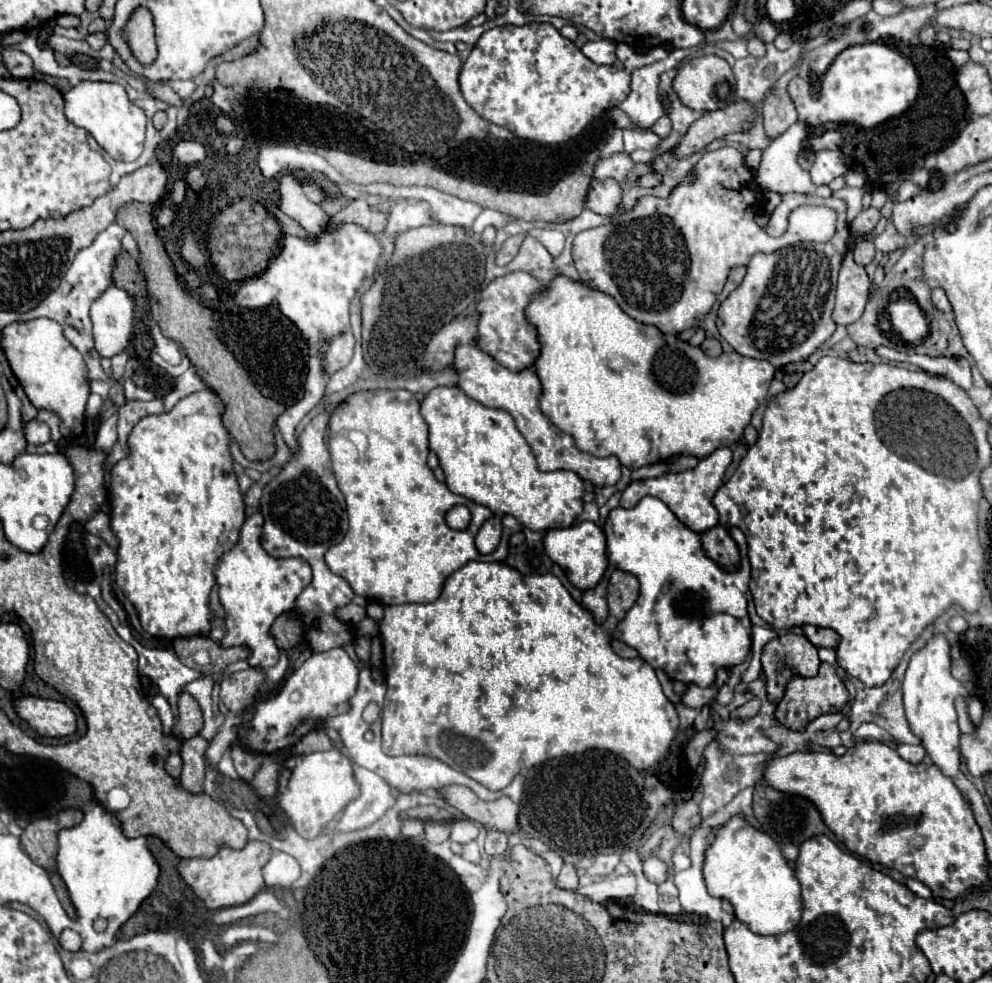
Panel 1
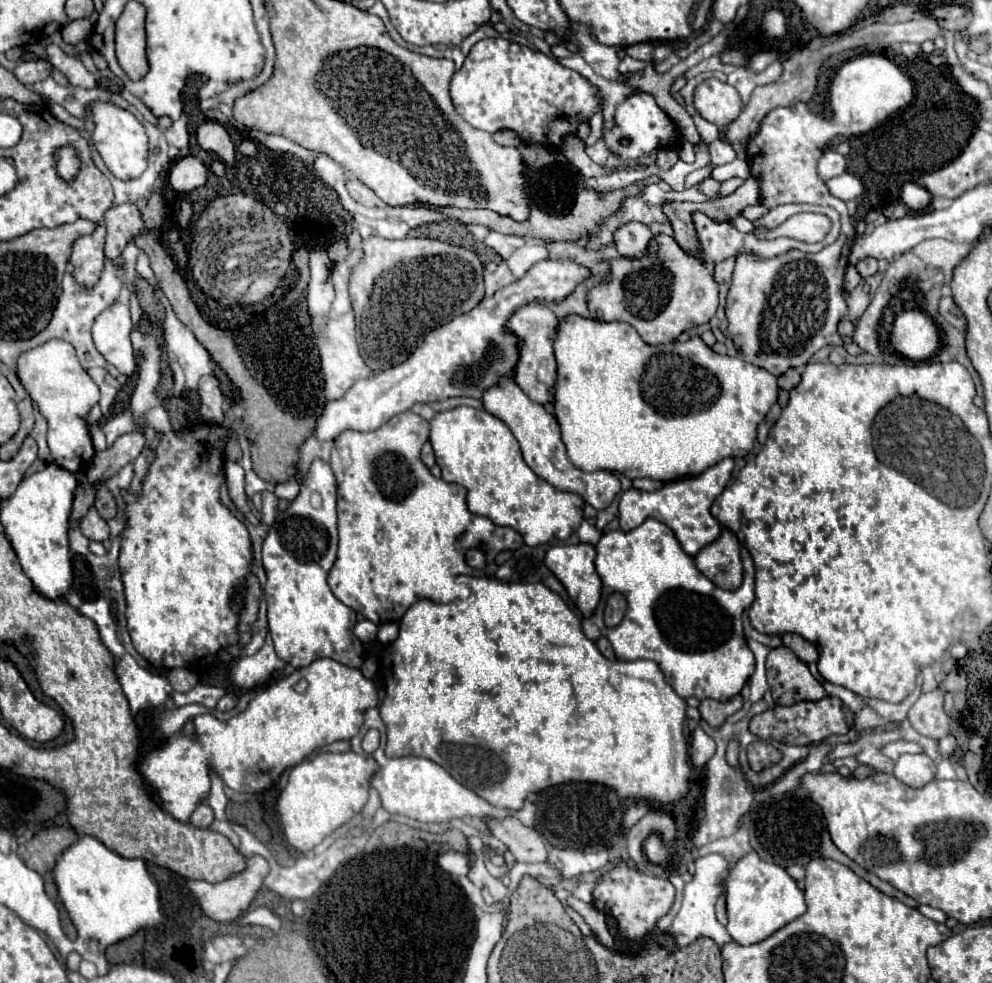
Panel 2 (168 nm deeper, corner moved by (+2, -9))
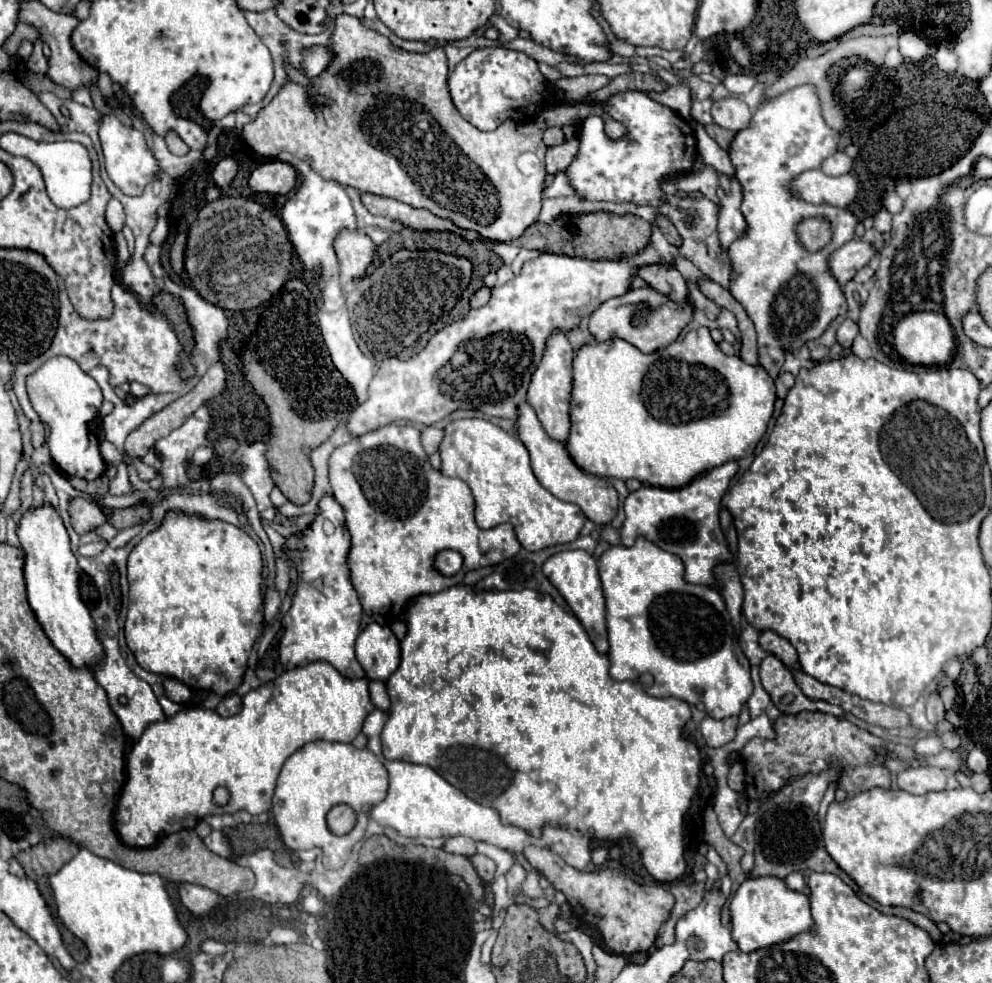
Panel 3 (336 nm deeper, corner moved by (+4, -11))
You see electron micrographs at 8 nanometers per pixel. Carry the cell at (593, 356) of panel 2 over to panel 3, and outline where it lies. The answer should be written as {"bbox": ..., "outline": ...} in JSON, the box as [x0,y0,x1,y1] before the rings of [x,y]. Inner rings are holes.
{"bbox":[566,328,776,488],"outline":[[[708,328],[690,330],[684,340],[680,340],[680,342],[676,340],[668,348],[664,348],[662,352],[658,350],[658,352],[652,352],[652,354],[642,354],[636,346],[632,346],[630,342],[626,342],[622,338],[610,338],[610,340],[604,340],[604,342],[584,344],[584,346],[580,346],[576,350],[574,360],[572,360],[572,402],[570,402],[570,422],[572,422],[572,426],[570,426],[570,436],[566,440],[566,450],[570,454],[570,458],[576,462],[576,466],[580,466],[588,474],[604,476],[604,478],[618,478],[618,480],[636,478],[636,480],[640,480],[644,484],[650,484],[650,486],[680,488],[680,486],[686,486],[692,478],[696,478],[698,474],[702,474],[702,472],[706,472],[710,468],[716,468],[716,466],[720,466],[720,464],[724,464],[728,460],[738,460],[738,458],[752,456],[754,450],[756,450],[756,444],[764,436],[766,426],[768,426],[768,422],[772,418],[774,400],[776,400],[774,378],[762,366],[750,366],[740,356],[722,354],[718,344],[710,338]],[[684,396],[686,396],[686,404],[682,406],[680,398],[684,398]]]}

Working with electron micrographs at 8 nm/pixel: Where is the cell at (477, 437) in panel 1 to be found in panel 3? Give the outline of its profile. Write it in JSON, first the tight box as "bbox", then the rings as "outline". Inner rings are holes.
{"bbox":[440,418,586,550],"outline":[[[462,418],[462,420],[452,420],[444,428],[444,440],[440,444],[440,458],[442,458],[442,468],[440,472],[444,476],[454,476],[464,480],[476,500],[476,524],[480,528],[496,528],[500,524],[512,524],[516,530],[516,536],[520,544],[530,550],[544,550],[548,546],[556,544],[570,544],[578,538],[586,516],[582,510],[572,504],[572,502],[562,502],[554,498],[534,476],[528,460],[528,450],[526,446],[512,434],[504,432],[500,426],[484,420],[484,418]]]}

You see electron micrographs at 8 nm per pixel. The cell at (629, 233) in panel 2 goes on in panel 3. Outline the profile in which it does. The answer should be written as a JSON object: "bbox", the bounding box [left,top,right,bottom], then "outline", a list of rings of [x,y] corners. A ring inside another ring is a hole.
{"bbox":[638,260,688,302],"outline":[[[660,260],[654,264],[644,264],[640,266],[638,274],[646,284],[656,288],[658,292],[670,296],[676,302],[684,302],[688,298],[688,286],[678,268],[672,262]]]}

